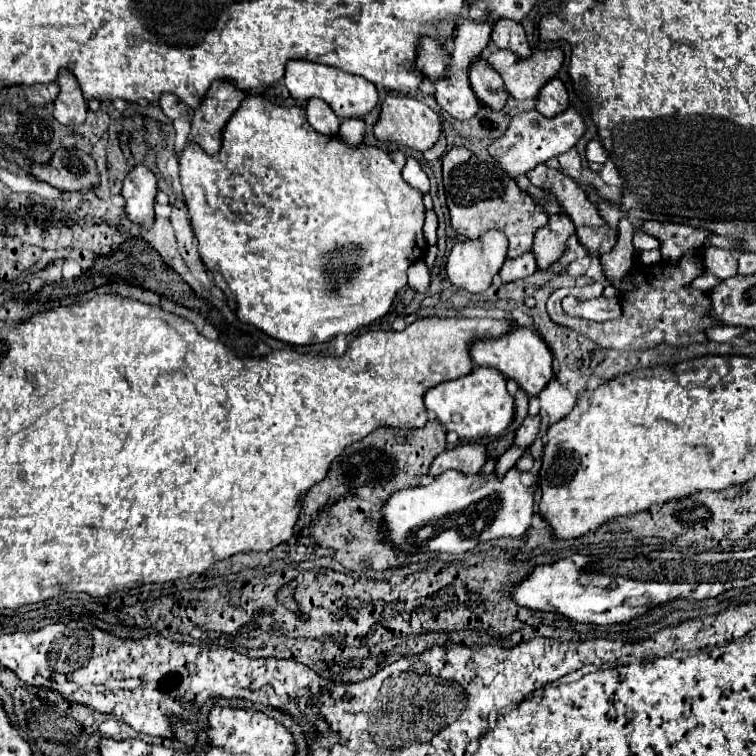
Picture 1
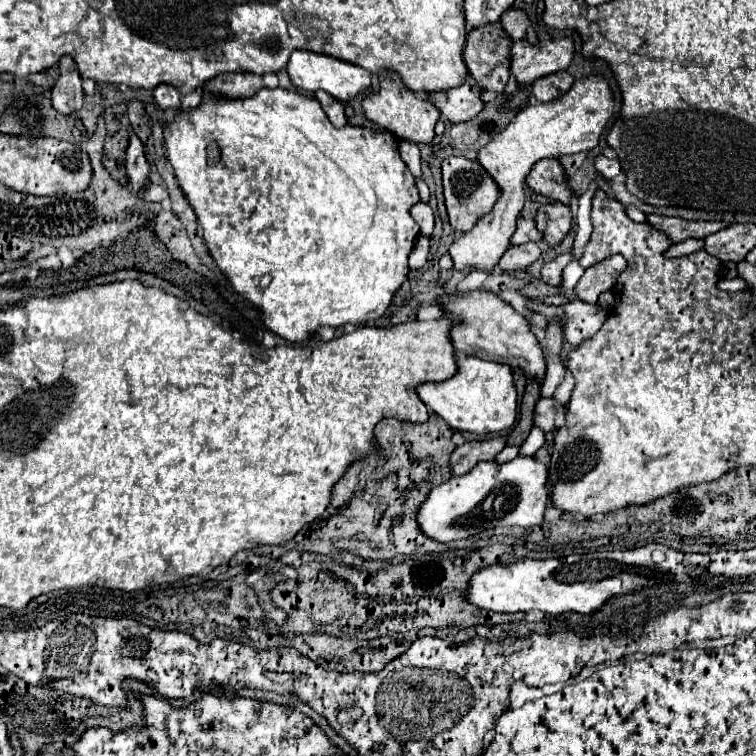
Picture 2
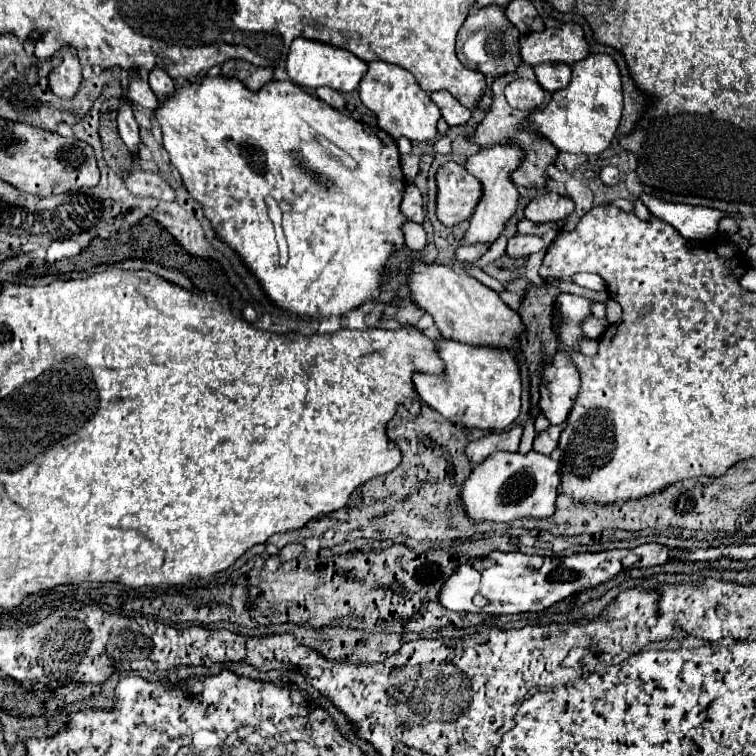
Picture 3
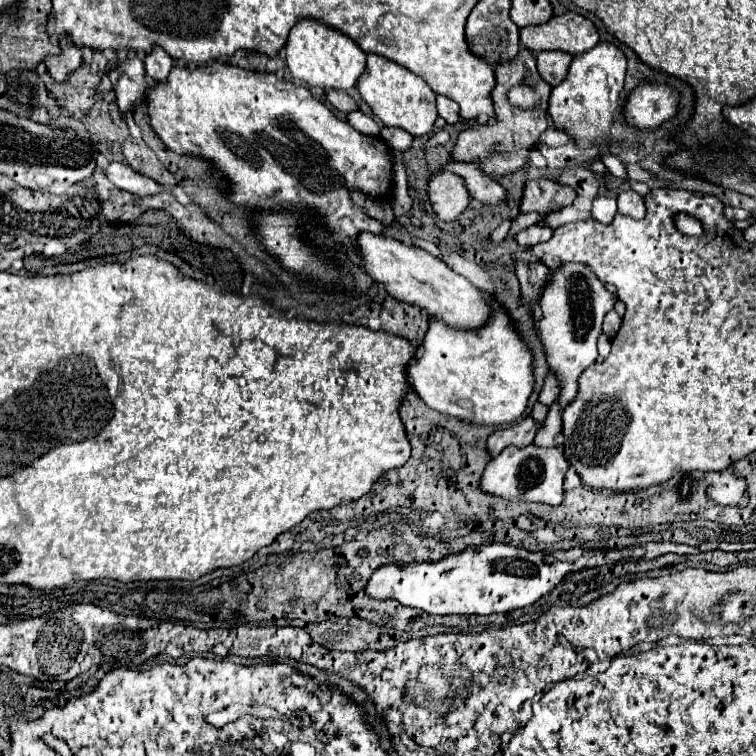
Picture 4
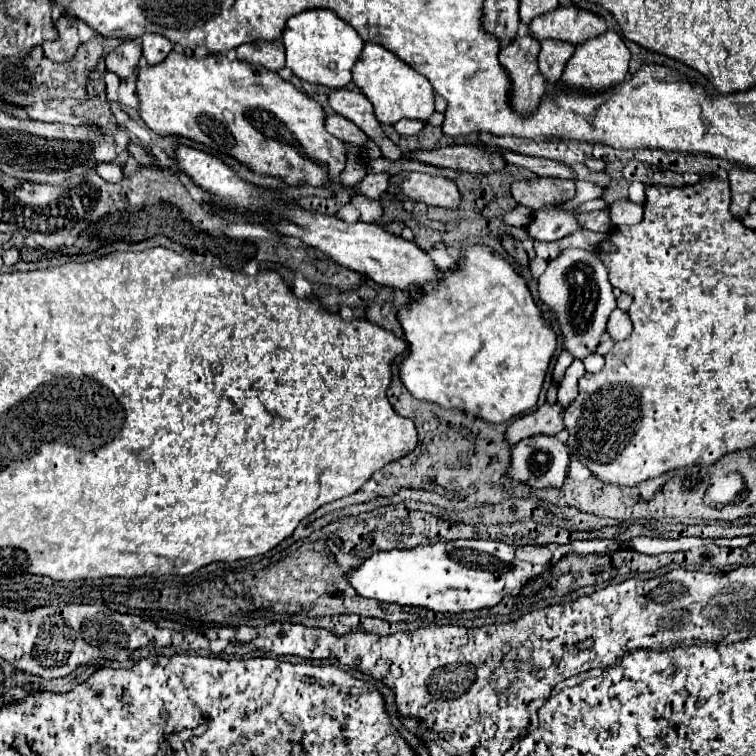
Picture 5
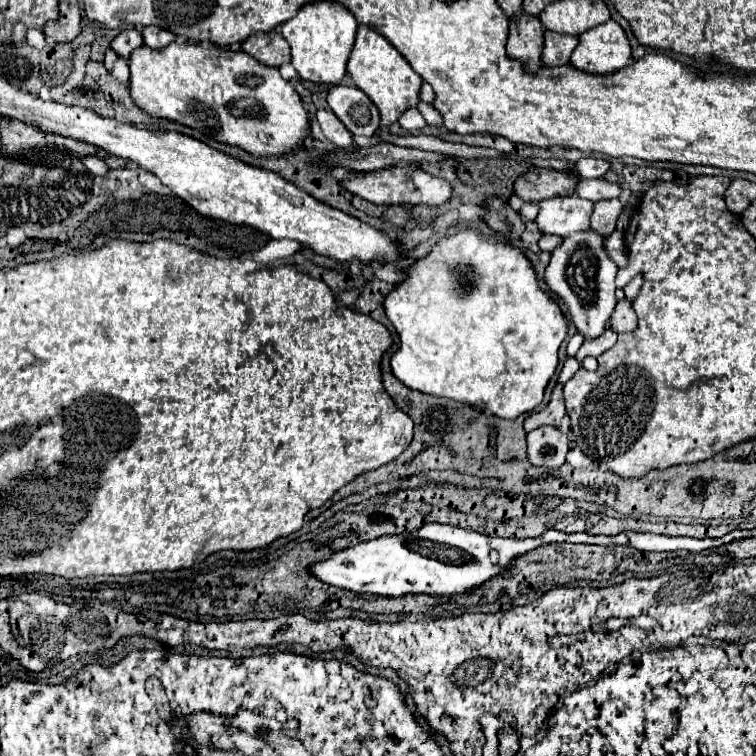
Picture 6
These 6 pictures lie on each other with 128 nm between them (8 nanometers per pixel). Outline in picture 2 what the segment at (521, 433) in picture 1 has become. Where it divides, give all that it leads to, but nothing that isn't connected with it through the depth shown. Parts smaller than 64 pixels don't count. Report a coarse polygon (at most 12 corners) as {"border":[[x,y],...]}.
{"border":[[540,398],[534,410],[534,424],[552,430],[560,402]]}

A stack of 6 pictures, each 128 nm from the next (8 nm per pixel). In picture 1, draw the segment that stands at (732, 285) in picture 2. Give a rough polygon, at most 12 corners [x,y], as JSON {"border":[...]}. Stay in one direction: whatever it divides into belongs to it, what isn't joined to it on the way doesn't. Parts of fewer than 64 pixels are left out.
{"border":[[702,274],[692,282],[704,292],[716,288],[722,280],[712,274]]}

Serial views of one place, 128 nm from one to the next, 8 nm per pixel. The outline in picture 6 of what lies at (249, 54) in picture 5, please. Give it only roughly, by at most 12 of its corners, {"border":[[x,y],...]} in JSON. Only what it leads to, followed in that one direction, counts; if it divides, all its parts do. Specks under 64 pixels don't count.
{"border":[[276,30],[250,36],[242,50],[262,64],[290,62],[290,46]]}

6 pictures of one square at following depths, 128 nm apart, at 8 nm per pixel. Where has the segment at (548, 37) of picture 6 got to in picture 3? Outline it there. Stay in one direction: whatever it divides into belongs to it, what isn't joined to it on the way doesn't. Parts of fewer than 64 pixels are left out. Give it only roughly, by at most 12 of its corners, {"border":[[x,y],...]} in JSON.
{"border":[[540,64],[538,84],[556,92],[570,80],[570,64]]}

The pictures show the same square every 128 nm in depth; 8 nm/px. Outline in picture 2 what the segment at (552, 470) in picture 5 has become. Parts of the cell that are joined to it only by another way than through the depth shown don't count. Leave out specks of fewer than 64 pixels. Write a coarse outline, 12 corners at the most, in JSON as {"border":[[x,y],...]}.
{"border":[[536,456],[476,464],[436,486],[418,524],[438,542],[538,526]]}

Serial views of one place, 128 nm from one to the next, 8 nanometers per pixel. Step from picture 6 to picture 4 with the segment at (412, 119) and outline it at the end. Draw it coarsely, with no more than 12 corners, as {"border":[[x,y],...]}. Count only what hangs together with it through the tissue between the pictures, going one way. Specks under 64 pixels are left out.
{"border":[[384,128],[380,136],[398,150],[412,144],[412,134],[402,128]]}

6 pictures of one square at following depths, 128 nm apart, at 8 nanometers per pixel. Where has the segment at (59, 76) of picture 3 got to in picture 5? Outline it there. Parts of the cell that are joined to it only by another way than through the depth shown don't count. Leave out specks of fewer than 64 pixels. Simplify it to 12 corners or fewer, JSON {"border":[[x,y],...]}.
{"border":[[76,18],[56,20],[58,38],[44,42],[44,54],[66,62],[80,46]]}

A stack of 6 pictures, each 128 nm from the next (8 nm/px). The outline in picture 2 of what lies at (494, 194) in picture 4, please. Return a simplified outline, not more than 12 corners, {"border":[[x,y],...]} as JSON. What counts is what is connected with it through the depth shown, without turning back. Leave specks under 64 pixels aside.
{"border":[[602,74],[528,104],[478,152],[500,200],[450,256],[490,272],[542,158],[590,152],[614,114]]}

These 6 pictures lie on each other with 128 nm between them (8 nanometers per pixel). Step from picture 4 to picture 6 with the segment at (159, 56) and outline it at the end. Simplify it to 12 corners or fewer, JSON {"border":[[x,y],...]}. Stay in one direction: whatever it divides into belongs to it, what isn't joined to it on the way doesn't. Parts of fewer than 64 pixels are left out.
{"border":[[144,26],[144,44],[164,48],[176,40],[172,32]]}

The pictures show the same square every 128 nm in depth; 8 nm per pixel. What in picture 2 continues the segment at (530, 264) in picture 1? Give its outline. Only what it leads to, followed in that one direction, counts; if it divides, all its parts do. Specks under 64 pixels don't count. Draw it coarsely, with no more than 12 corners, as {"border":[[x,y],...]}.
{"border":[[536,242],[510,244],[498,264],[524,270],[540,256]]}

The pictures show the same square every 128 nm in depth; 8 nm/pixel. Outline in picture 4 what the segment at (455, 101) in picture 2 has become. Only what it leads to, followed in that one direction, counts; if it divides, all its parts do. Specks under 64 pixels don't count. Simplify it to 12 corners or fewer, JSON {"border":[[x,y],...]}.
{"border":[[437,95],[438,116],[458,122],[458,104]]}

